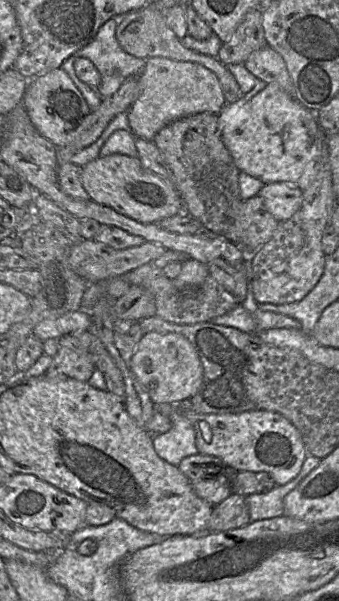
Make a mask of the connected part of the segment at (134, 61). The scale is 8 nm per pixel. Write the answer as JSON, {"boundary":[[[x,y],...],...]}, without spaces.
{"boundary":[[[115,18],[106,21],[99,29],[94,40],[82,49],[76,51],[68,57],[61,65],[61,68],[67,72],[73,80],[80,80],[75,73],[74,62],[77,58],[89,59],[100,73],[101,81],[95,91],[102,99],[111,97],[131,75],[138,75],[145,66],[146,59],[132,56],[125,52],[116,40],[117,22]]]}

